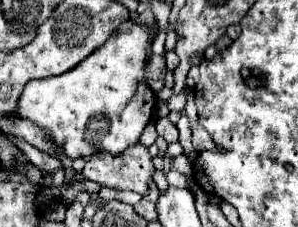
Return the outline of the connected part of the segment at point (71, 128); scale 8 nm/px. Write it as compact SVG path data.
M136 21L122 23L98 53L90 53L72 71L30 81L20 97L18 117L30 119L50 131L54 145L70 159L88 157L98 151L122 153L140 139L153 117L157 97L142 73L150 57L148 45L154 37L156 31L150 25L140 25Z

